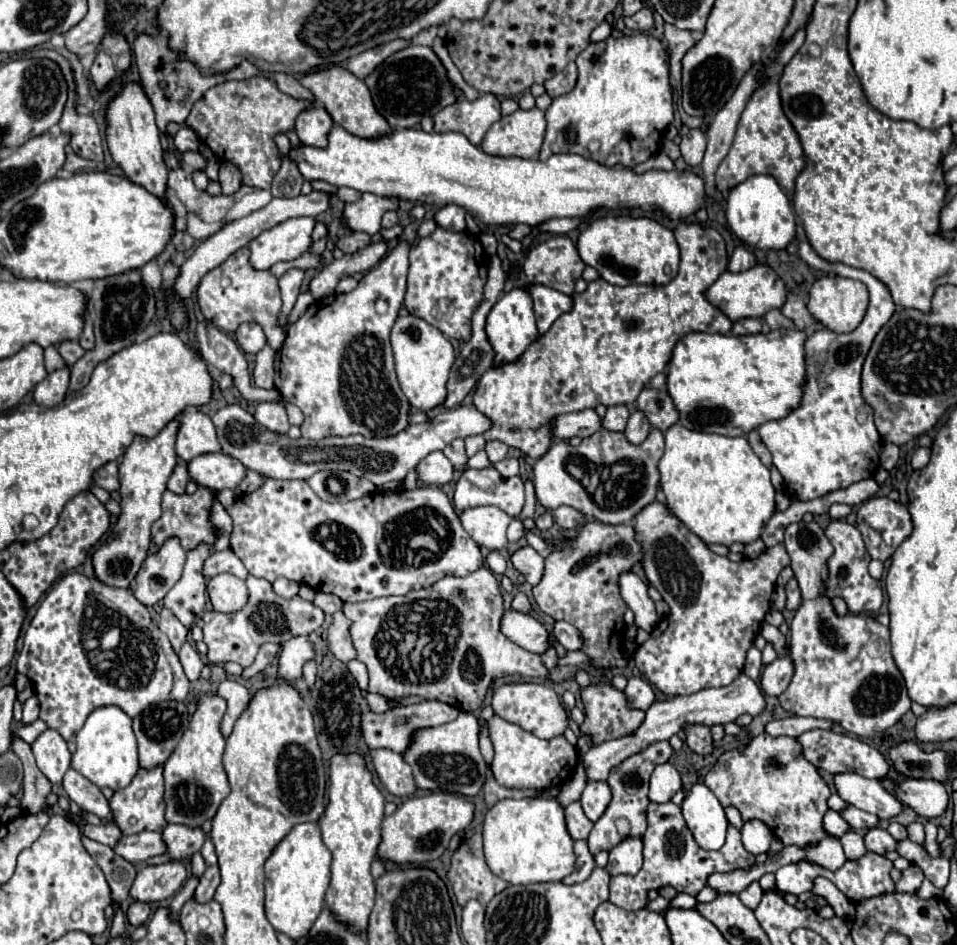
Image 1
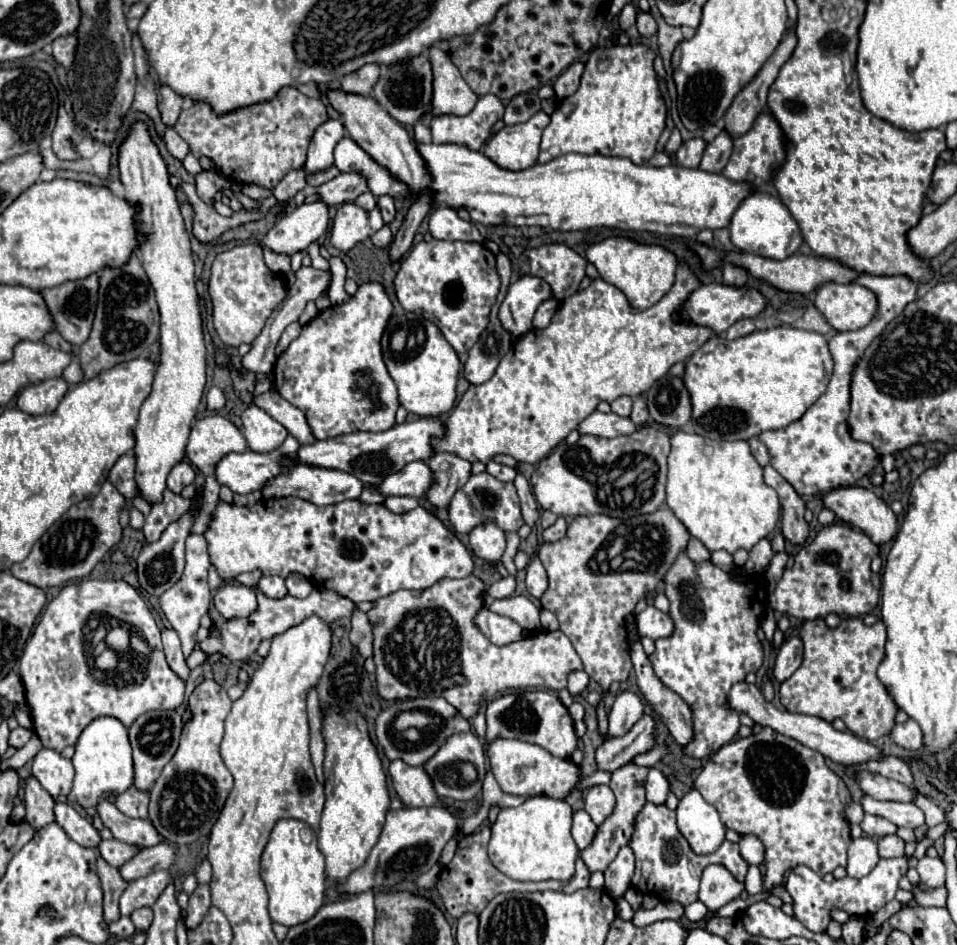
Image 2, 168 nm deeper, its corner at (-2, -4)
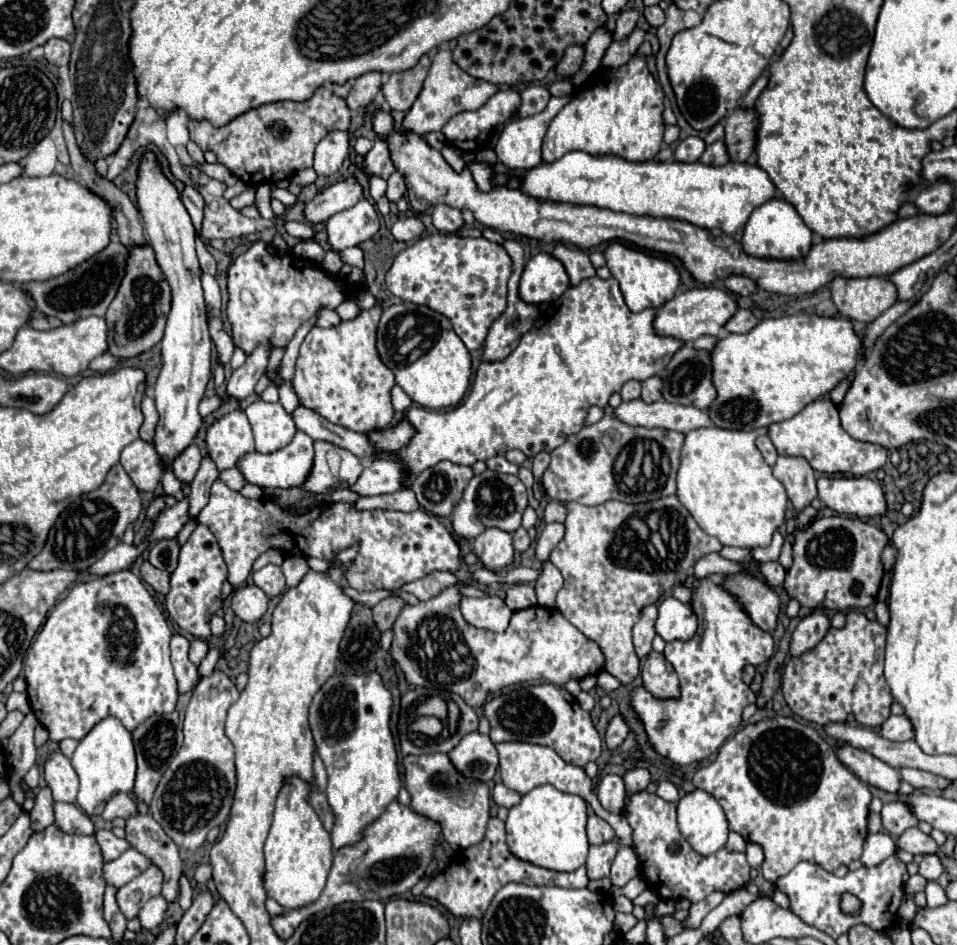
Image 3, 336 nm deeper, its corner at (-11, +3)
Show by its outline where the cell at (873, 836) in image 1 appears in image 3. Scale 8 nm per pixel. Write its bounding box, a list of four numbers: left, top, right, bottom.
[898,827,938,855]

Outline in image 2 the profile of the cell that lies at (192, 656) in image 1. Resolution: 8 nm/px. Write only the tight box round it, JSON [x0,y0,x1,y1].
[159,534,211,656]

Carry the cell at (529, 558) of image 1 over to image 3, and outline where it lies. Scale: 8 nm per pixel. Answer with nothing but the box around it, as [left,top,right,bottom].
[534,561,564,609]

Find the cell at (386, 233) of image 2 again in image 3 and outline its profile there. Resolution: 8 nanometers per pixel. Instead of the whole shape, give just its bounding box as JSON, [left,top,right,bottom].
[392,217,424,241]

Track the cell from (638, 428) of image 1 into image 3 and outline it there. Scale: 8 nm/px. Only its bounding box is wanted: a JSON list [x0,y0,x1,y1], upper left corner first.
[642,377,662,403]

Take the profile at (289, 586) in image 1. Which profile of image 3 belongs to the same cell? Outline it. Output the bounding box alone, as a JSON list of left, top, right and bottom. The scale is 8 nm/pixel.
[252,565,286,597]

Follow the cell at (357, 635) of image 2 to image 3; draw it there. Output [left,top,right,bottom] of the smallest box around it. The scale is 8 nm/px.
[372,597,404,633]

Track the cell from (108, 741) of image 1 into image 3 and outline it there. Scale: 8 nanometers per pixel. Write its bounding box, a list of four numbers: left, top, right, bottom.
[72,717,136,817]

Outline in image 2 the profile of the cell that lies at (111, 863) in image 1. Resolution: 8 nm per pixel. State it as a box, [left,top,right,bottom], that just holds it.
[97,856,127,922]

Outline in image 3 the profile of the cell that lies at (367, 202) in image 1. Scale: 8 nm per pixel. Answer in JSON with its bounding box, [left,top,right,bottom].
[326,199,380,249]

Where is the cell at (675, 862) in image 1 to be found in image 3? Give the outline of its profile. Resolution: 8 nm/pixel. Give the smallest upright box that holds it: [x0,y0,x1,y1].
[624,791,750,903]

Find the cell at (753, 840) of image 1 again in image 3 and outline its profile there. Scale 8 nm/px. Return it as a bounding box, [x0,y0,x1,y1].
[746,843,764,869]

